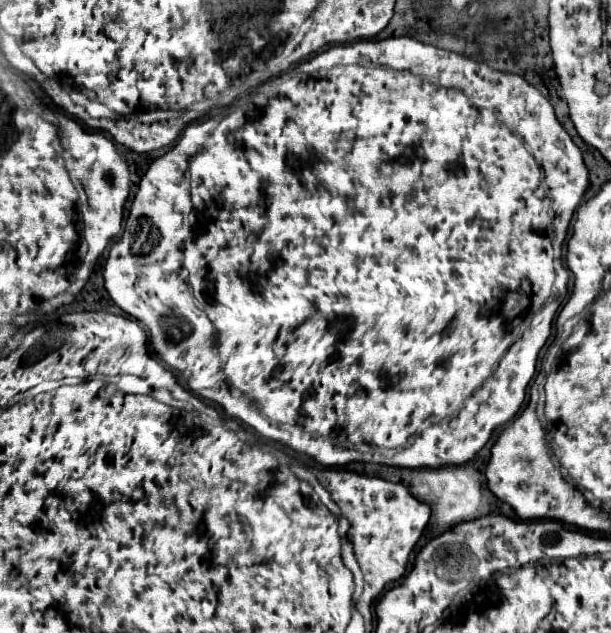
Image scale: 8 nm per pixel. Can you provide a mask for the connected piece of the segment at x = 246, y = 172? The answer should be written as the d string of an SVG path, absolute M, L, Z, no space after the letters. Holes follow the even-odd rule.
M401 36L374 42L364 40L346 48L332 46L330 50L298 64L292 72L270 78L246 96L238 98L220 114L218 124L216 120L218 118L210 118L200 124L190 124L176 146L156 158L142 176L128 210L124 232L110 248L104 266L104 286L110 298L128 316L142 322L158 356L172 370L180 372L194 394L220 404L230 418L238 418L252 426L262 438L308 454L324 466L342 468L350 462L380 464L380 460L384 460L388 466L438 468L474 460L492 438L492 432L508 424L520 410L526 398L526 388L536 372L538 352L550 336L554 314L568 295L570 273L562 262L562 244L570 218L588 188L589 176L582 150L556 120L552 104L518 74L494 70L456 52L440 50L416 38ZM228 382L244 396L236 396L236 392L228 388ZM268 394L270 410L272 406L278 406L278 412L284 416L290 406L292 412L300 412L300 428L272 424L252 404L252 400L260 402L264 396L268 398Z

